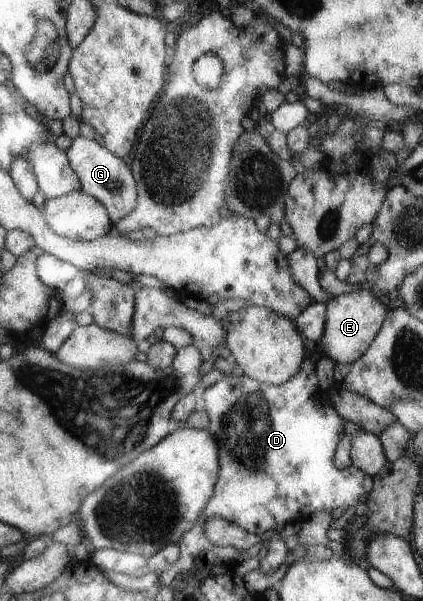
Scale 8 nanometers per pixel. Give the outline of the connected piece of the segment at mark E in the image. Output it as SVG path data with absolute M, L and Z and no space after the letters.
M354 287L351 292L331 296L325 302L325 329L315 345L324 357L336 363L353 363L365 353L369 343L379 333L385 313L395 306L397 303L389 303L381 297L377 298L365 287Z

